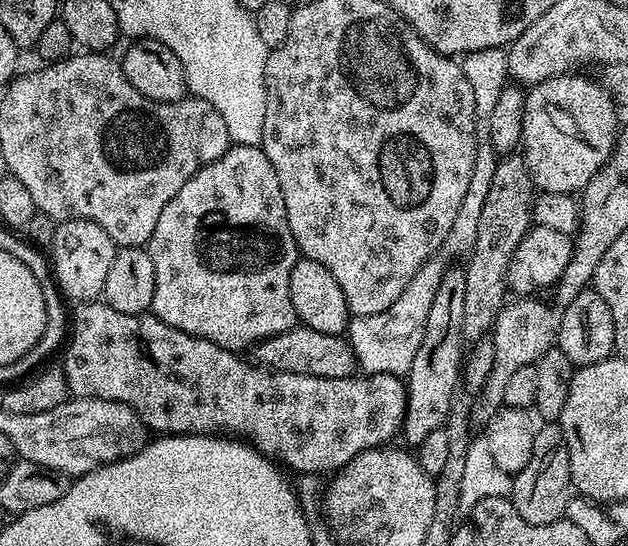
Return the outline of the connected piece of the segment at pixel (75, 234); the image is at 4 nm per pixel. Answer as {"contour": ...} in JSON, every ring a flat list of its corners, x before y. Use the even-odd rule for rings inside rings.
{"contour":[[63,221,55,231,51,246,51,268,57,288,70,302,84,303,96,301,104,294,107,283,107,271,111,268,111,259,115,259,119,246,94,221]]}

